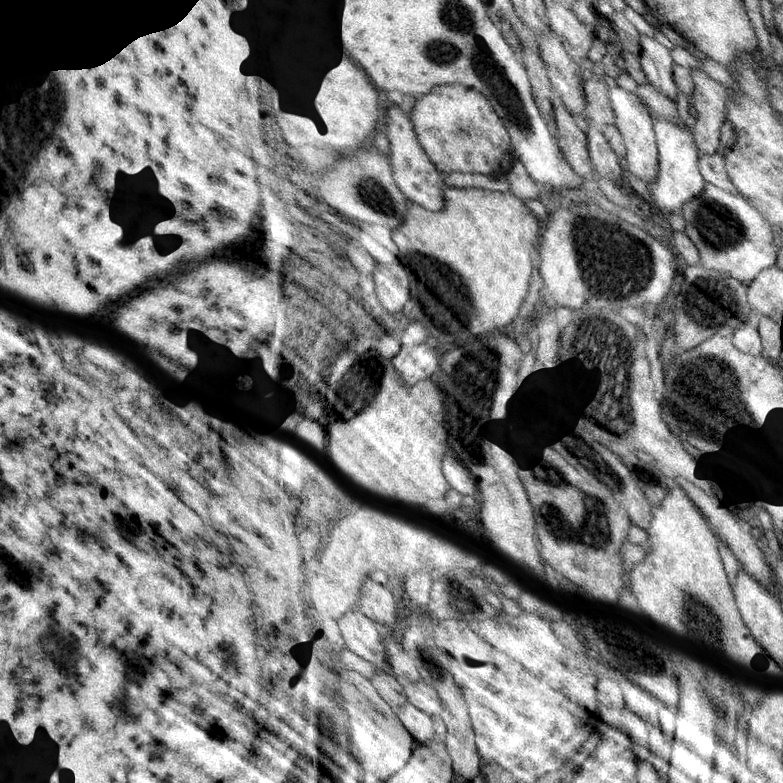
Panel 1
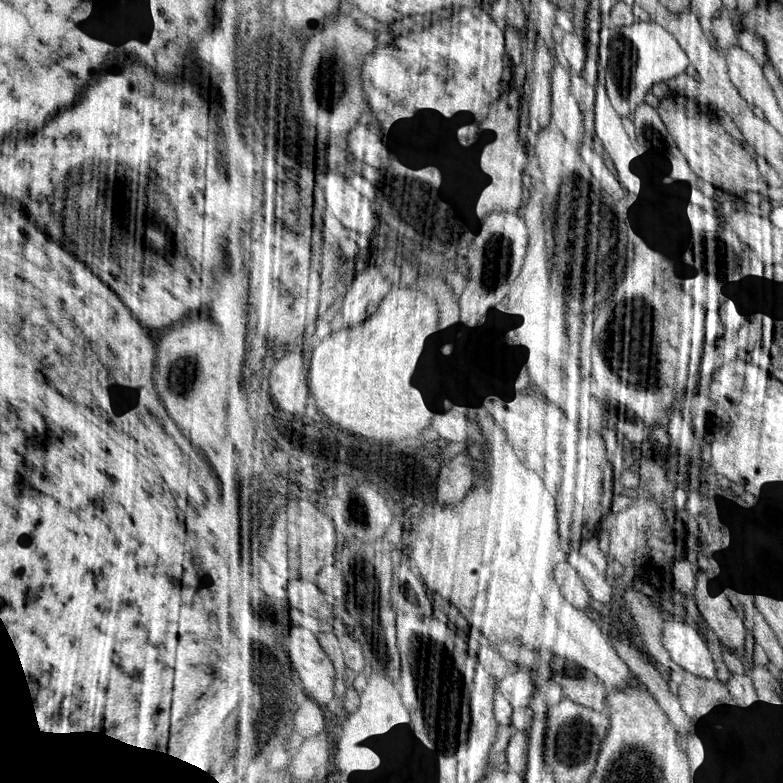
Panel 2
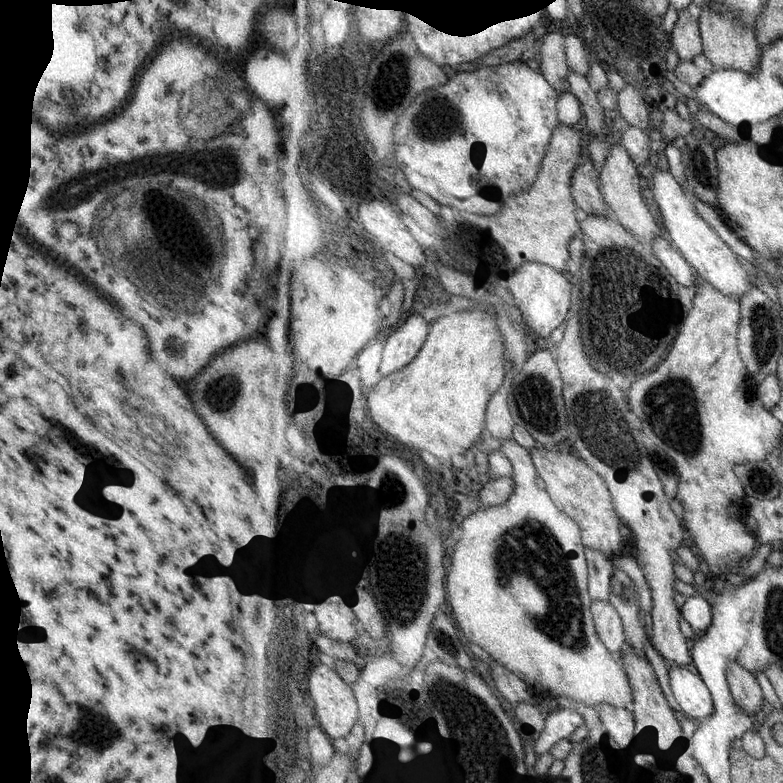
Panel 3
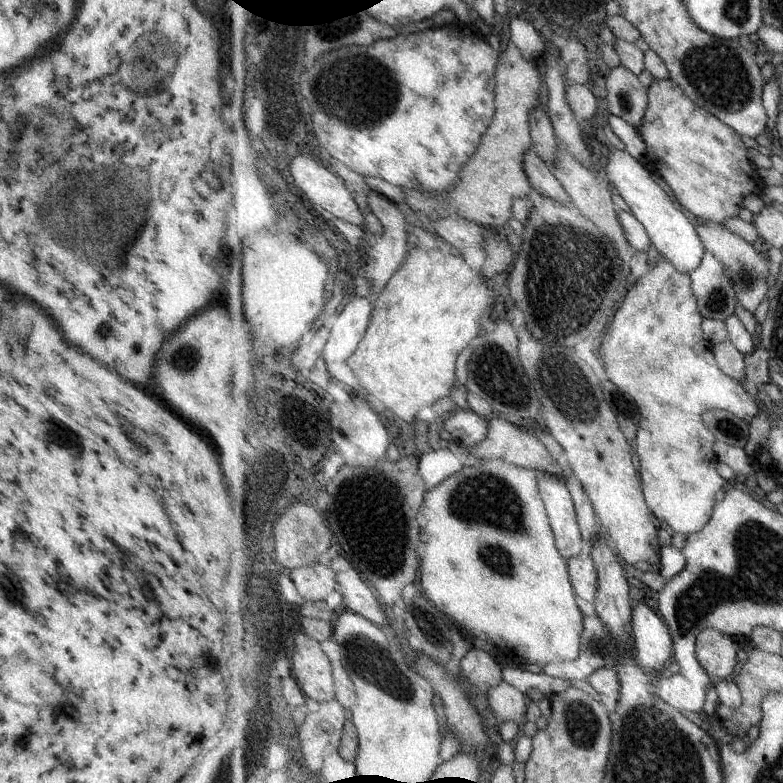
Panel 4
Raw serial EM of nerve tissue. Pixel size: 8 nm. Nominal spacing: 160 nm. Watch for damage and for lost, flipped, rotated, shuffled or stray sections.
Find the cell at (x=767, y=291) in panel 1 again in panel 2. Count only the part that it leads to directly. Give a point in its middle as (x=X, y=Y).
(x=769, y=239)

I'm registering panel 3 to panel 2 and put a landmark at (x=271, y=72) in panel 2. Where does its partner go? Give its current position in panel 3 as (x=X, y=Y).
(x=336, y=109)

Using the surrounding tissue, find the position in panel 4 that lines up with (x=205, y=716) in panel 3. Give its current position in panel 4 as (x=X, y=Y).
(x=183, y=691)

